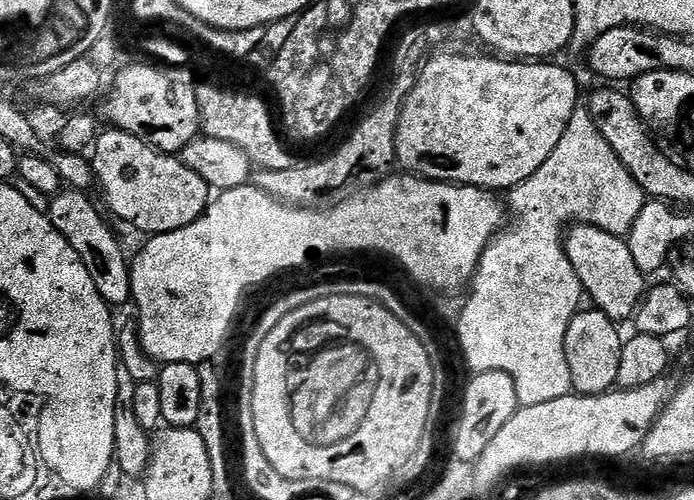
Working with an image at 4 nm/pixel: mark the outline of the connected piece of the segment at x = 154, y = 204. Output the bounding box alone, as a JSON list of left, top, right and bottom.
[90,127,210,236]

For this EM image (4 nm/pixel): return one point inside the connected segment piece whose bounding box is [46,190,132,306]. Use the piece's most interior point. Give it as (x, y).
(74, 217)

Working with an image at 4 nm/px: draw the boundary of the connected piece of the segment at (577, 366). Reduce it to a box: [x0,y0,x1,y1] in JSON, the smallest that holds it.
[566,310,624,396]

